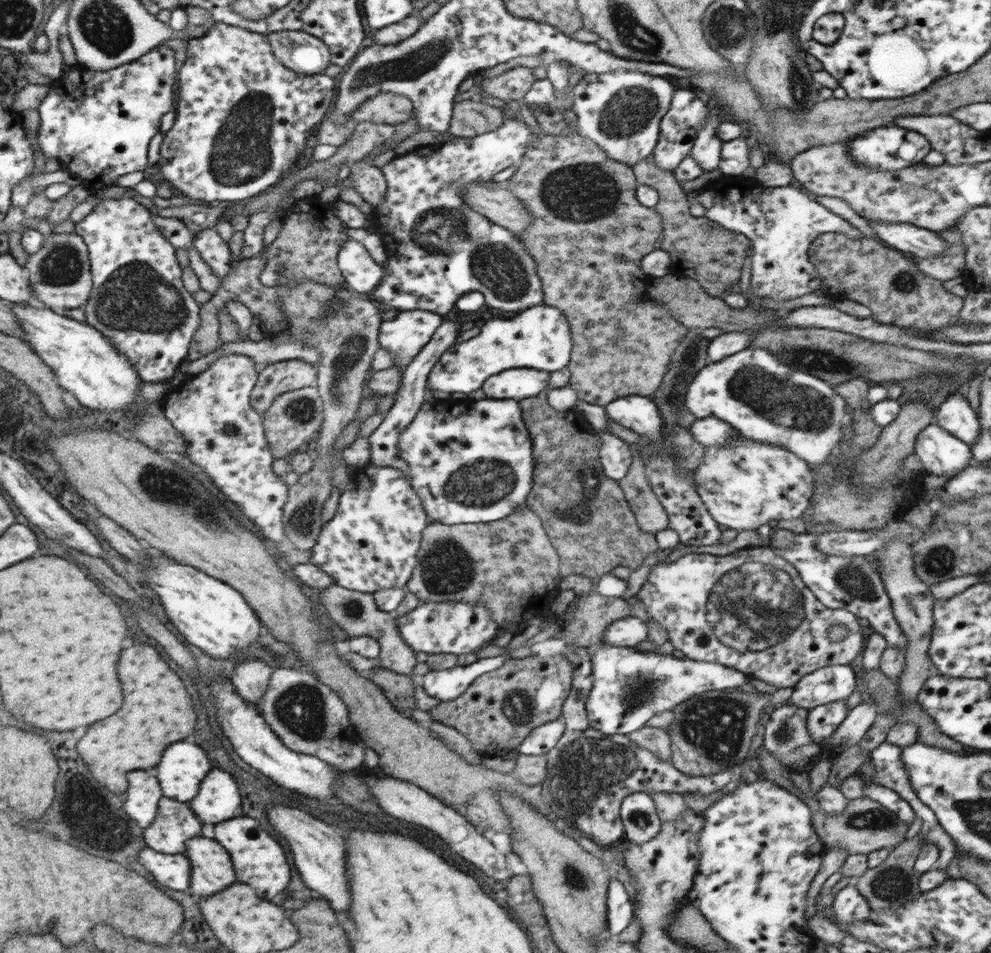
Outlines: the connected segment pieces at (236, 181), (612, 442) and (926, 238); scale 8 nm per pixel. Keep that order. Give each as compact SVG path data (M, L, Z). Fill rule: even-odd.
M213 22L213 26L206 35L194 37L188 40L188 43L188 58L179 74L180 102L176 110L177 124L165 136L160 160L157 163L164 176L164 181L174 187L176 194L182 194L182 196L188 196L194 200L204 199L206 204L213 204L216 201L236 203L254 196L260 196L270 188L276 187L288 174L292 173L292 170L296 169L300 158L310 148L310 136L314 136L314 133L317 134L316 130L322 125L322 120L326 121L326 118L329 118L328 112L334 108L334 104L339 102L338 80L326 73L308 76L290 69L274 52L274 46L272 46L272 41L267 34L250 31L250 29L236 25Z
M600 432L600 437L602 437L600 457L604 471L607 472L608 477L618 481L628 474L628 468L632 464L630 444L610 432Z
M868 220L870 227L876 231L879 240L898 248L901 252L908 252L914 258L938 257L949 248L935 232L918 228L914 224L886 224Z

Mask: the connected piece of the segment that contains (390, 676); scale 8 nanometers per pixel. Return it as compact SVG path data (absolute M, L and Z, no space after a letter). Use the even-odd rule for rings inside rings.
M382 667L373 668L371 673L374 683L384 685L384 695L388 696L396 708L401 711L416 710L416 696L414 683L410 675L401 675L400 673L383 669Z

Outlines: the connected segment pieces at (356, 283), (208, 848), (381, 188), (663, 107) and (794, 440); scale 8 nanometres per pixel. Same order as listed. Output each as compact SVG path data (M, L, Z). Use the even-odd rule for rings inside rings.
M358 240L345 245L339 258L340 267L348 279L348 288L370 294L384 276L383 268L372 259Z
M211 833L200 836L200 840L188 840L186 855L196 860L196 866L192 869L192 872L196 870L196 874L192 874L190 888L193 894L210 898L240 882L232 854L223 844L216 842Z
M360 160L351 164L352 176L355 175L354 187L360 196L376 207L384 202L387 183L380 169L368 166Z
M616 69L608 73L588 73L578 80L573 93L578 134L599 145L615 162L634 167L655 151L661 119L671 106L674 84L664 75Z
M749 347L720 362L710 362L704 366L689 387L686 407L696 418L715 416L728 421L728 424L734 426L748 440L782 446L794 452L811 468L818 468L820 464L828 462L830 454L836 450L844 436L842 424L846 422L844 398L838 396L824 379L792 369L790 365L782 363L776 353L758 347Z

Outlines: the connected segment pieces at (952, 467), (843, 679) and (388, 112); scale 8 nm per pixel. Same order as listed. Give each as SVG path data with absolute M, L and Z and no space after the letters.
M934 422L928 424L916 438L914 453L927 474L950 479L962 472L972 460L966 443Z
M846 664L824 666L804 675L792 688L790 701L811 710L847 698L857 689L856 672Z
M380 91L374 97L368 97L359 110L351 116L354 125L362 122L373 124L401 124L413 114L413 103L400 93Z

